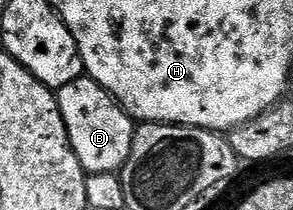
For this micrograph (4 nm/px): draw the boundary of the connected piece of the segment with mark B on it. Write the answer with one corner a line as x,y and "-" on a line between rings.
82,75
67,87
56,90
59,111
67,127
67,135
79,163
86,174
114,173
124,167
135,132
135,122
117,101
88,75

